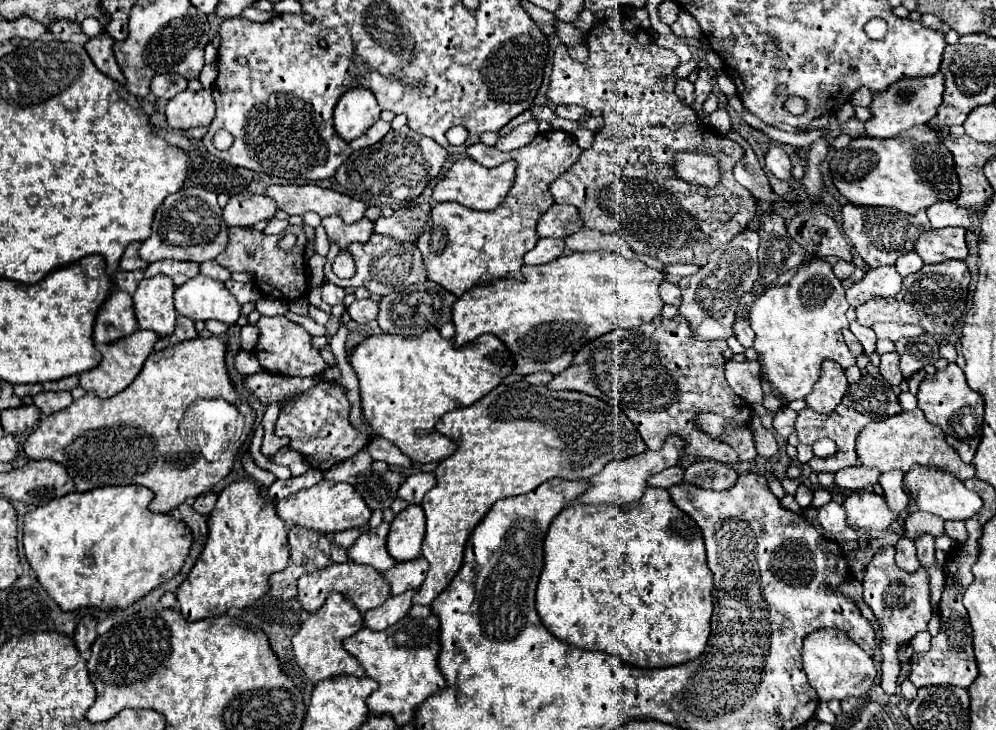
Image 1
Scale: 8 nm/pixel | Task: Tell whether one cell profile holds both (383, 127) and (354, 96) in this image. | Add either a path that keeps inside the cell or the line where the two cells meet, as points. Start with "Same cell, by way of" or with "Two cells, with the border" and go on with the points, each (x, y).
Two cells, with the border (350, 143), (353, 139), (359, 138), (362, 134), (364, 134), (366, 130), (368, 130), (368, 128), (370, 128), (370, 126), (376, 120), (380, 119)

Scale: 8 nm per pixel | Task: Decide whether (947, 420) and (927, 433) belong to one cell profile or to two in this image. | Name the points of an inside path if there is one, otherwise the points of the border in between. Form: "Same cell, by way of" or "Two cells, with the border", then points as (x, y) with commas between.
Two cells, with the border (918, 407), (924, 411), (926, 420), (930, 424), (935, 424), (942, 428), (948, 444), (957, 450), (960, 458), (965, 463), (973, 462)

